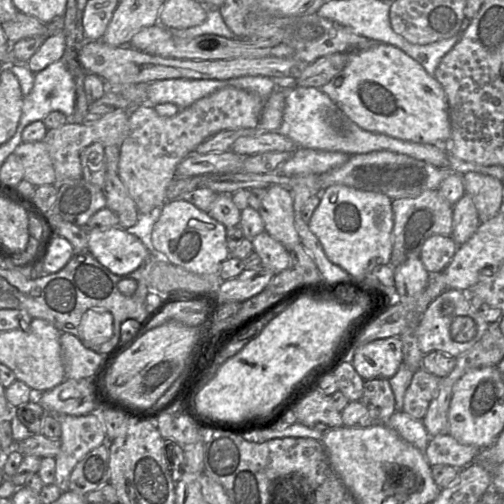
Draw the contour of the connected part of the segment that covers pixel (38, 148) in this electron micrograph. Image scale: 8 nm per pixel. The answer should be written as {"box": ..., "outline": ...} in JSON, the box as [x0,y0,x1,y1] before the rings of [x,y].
{"box":[14,141,55,187],"outline":[[[44,141],[23,142],[14,154],[21,160],[25,180],[35,187],[55,183],[53,162]]]}

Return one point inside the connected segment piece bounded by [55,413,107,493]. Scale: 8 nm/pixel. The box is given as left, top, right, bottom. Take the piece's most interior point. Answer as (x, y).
(79, 434)

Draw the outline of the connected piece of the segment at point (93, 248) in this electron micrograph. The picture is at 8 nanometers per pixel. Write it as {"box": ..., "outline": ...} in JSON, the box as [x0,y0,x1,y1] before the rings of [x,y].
{"box":[88,226,151,276],"outline":[[[117,226],[88,230],[88,250],[113,274],[124,276],[151,259],[151,251],[135,234]]]}

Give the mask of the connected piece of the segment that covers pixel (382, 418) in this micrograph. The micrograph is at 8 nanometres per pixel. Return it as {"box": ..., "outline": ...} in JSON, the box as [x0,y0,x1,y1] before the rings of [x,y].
{"box":[359,379,396,424],"outline":[[[371,379],[364,382],[359,400],[369,411],[375,423],[386,424],[396,411],[395,397],[388,379]]]}

